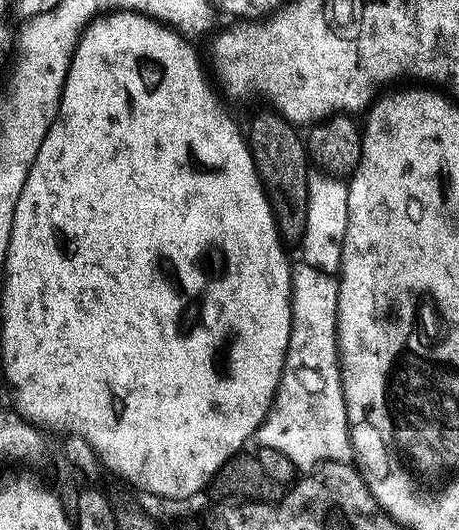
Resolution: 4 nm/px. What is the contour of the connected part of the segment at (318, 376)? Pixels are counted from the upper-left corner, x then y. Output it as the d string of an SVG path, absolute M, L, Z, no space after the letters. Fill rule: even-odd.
M299 261L291 269L292 324L288 352L280 376L274 403L266 413L256 435L261 448L276 448L284 452L299 471L306 472L324 462L350 462L354 456L354 441L350 438L350 421L344 404L342 369L338 363L338 280L335 275L320 272L307 262Z

